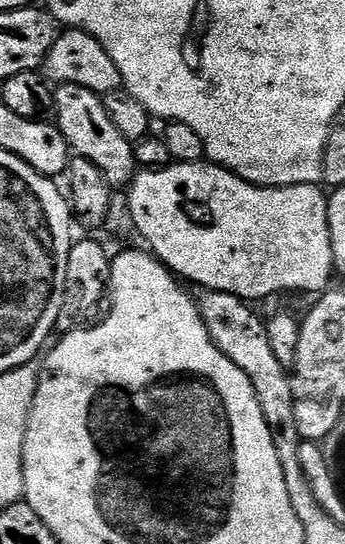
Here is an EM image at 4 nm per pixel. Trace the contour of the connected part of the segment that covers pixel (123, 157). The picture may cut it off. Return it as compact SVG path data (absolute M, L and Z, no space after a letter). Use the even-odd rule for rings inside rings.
M63 84L57 85L54 93L56 95L54 122L60 127L69 151L75 157L90 160L90 164L94 164L104 173L113 188L127 187L138 173L136 151L133 143L127 142L122 132L114 128L114 120L106 116L103 97L81 86Z

